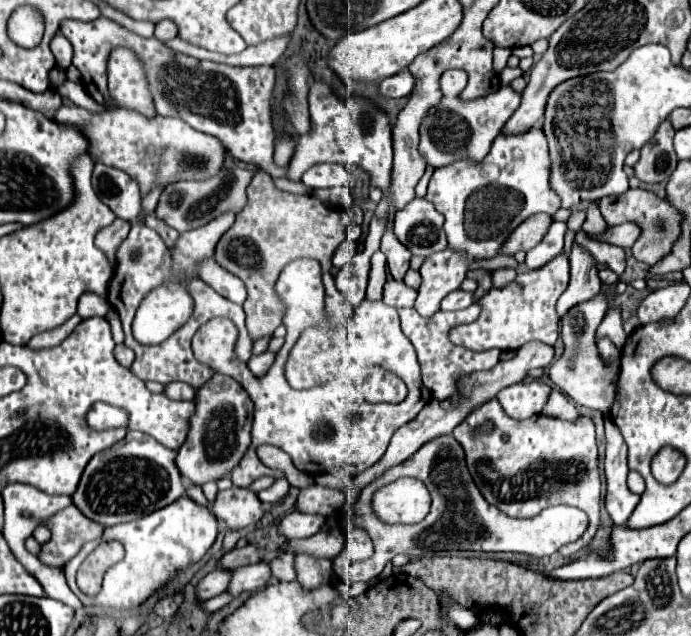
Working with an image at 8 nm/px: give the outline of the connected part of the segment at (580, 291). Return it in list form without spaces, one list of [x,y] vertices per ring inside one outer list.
[[[574,246],[572,252],[570,252],[570,284],[566,288],[566,292],[560,296],[558,304],[556,304],[556,312],[558,312],[558,318],[562,318],[570,308],[594,298],[598,292],[600,292],[600,280],[598,280],[598,268],[596,268],[596,262],[594,258]]]

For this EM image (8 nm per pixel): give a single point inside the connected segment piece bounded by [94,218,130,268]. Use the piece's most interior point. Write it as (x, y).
(108, 239)

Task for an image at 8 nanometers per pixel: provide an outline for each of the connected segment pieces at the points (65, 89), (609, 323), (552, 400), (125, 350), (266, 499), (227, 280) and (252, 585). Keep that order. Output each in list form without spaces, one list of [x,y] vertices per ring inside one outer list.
[[[66,80],[58,88],[58,92],[63,97],[69,98],[74,104],[90,110],[90,112],[102,112],[106,108],[114,108],[114,106],[96,106],[96,102],[92,102],[92,98],[86,94],[84,88],[80,84],[76,84],[76,82],[70,80]]]
[[[608,310],[606,318],[598,326],[598,338],[602,338],[602,336],[608,336],[612,342],[616,342],[616,348],[622,350],[622,346],[626,342],[626,334],[624,334],[622,318],[620,318],[618,310]]]
[[[552,390],[544,410],[542,410],[546,416],[552,416],[552,418],[564,418],[564,420],[570,420],[574,422],[578,412],[576,412],[576,404],[572,400],[566,400],[566,396],[558,390]]]
[[[124,343],[115,346],[114,356],[124,368],[130,368],[134,362],[134,350],[130,350]]]
[[[282,478],[282,480],[276,480],[274,486],[270,486],[268,490],[258,492],[258,498],[260,498],[264,504],[276,504],[278,500],[282,500],[282,498],[288,494],[288,488],[290,488],[288,480]]]
[[[208,258],[204,264],[200,264],[200,270],[198,270],[198,276],[208,284],[212,286],[218,294],[222,294],[224,298],[236,302],[236,304],[244,304],[246,300],[246,286],[242,284],[242,280],[238,276],[232,276],[228,270],[220,268],[216,264],[216,260]]]
[[[252,564],[252,566],[244,566],[242,570],[234,570],[232,578],[230,578],[230,586],[226,588],[226,592],[230,596],[238,596],[242,592],[256,592],[260,588],[264,588],[264,584],[270,578],[270,568],[268,564]]]

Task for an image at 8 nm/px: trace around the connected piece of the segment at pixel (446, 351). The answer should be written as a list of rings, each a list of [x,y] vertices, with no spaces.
[[[472,304],[466,310],[458,310],[458,312],[436,312],[432,318],[422,318],[414,308],[400,308],[400,322],[402,322],[402,332],[410,338],[410,342],[416,348],[418,354],[418,362],[422,366],[422,380],[424,386],[438,398],[438,400],[446,400],[452,394],[456,394],[456,380],[462,374],[472,374],[476,370],[490,370],[492,366],[498,364],[500,360],[500,352],[498,348],[492,350],[482,350],[482,352],[468,352],[468,348],[460,348],[454,346],[448,338],[450,330],[454,326],[460,324],[470,324],[478,318],[480,310],[476,304]]]

